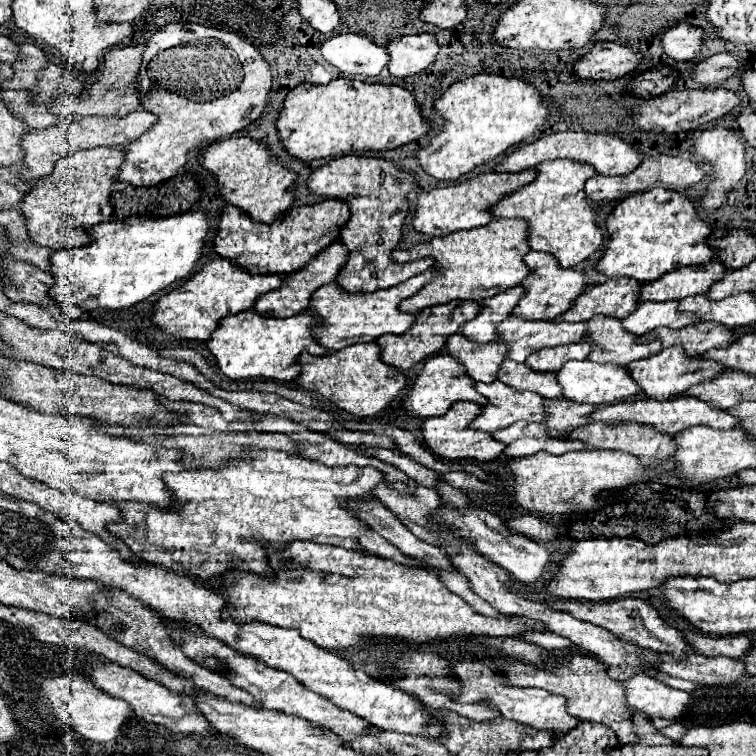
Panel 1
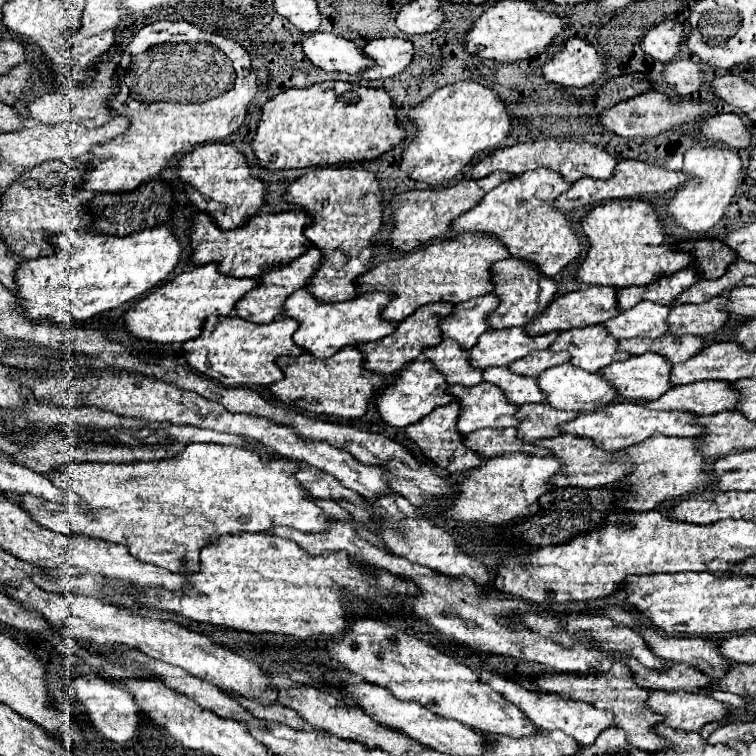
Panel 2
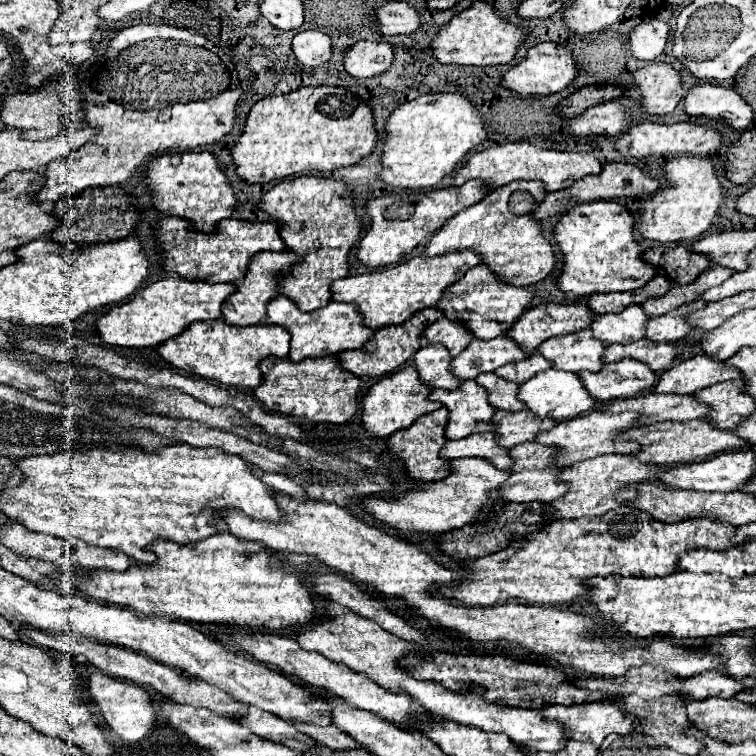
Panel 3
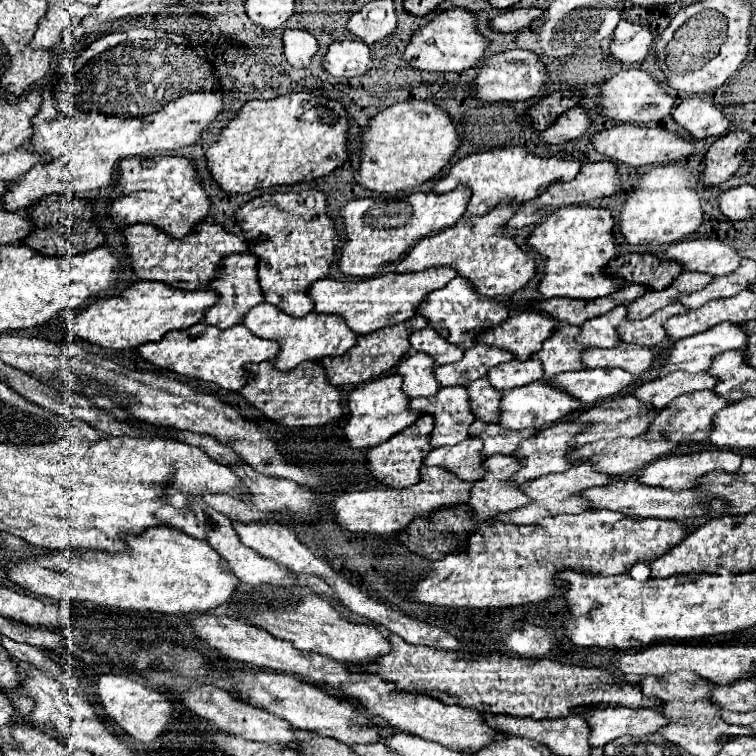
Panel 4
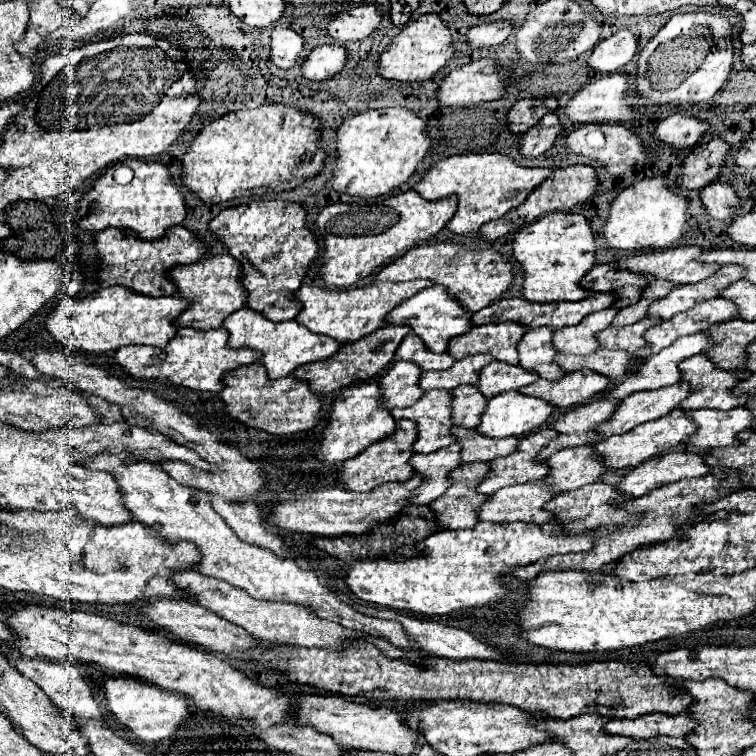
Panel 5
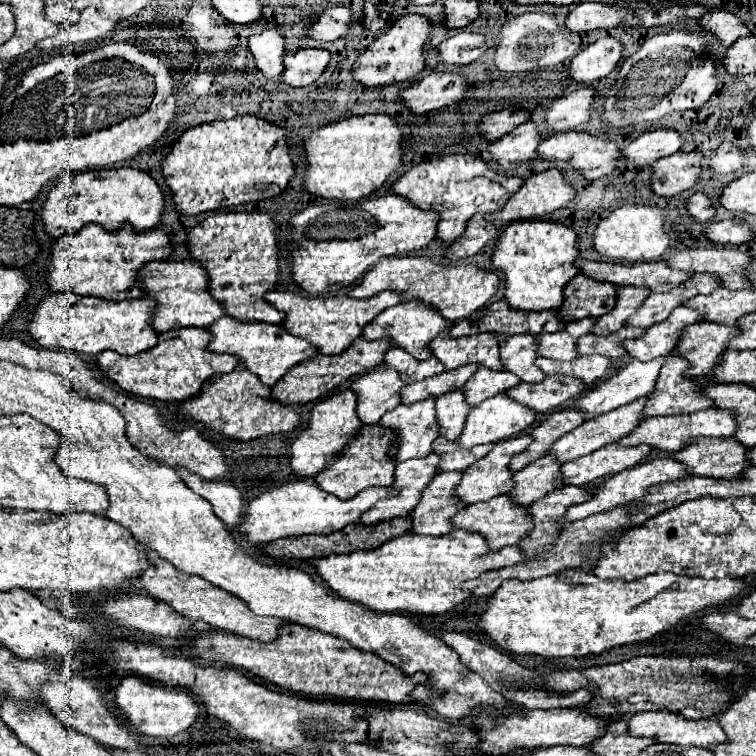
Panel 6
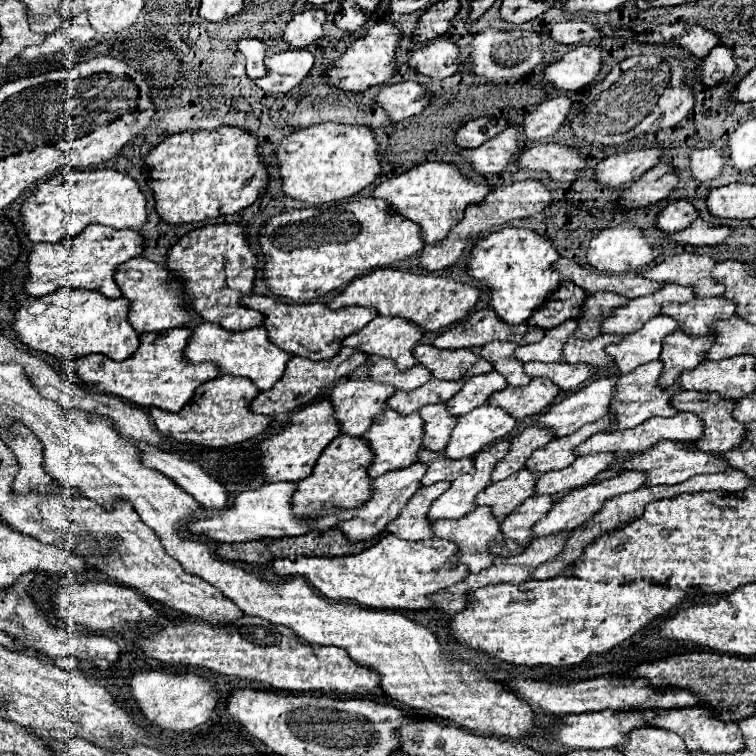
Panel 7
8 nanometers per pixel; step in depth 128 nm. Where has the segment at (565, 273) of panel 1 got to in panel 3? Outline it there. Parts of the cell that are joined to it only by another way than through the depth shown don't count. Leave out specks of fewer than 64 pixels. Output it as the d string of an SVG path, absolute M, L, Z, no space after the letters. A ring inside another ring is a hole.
M478 264L476 268L470 268L464 278L460 278L448 296L440 300L438 308L448 316L448 318L460 318L476 338L482 340L492 340L504 332L508 332L516 320L522 316L522 312L528 310L528 306L534 300L534 292L524 288L524 286L512 286L500 280L488 264Z

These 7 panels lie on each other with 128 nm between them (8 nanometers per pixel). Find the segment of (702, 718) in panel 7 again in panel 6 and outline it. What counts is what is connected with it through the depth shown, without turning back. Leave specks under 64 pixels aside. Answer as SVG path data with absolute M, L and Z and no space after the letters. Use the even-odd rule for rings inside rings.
M638 712L628 722L632 736L648 736L658 742L672 742L680 746L708 748L712 744L726 742L726 734L714 718L688 720L682 714L672 712Z

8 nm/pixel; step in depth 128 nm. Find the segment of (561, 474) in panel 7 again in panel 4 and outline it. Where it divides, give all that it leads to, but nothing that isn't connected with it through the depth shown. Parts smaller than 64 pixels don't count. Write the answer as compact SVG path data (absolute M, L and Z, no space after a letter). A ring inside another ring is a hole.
M698 390L698 392L690 392L684 394L676 400L672 400L672 404L668 404L664 410L658 412L650 432L644 434L644 438L658 438L658 436L668 436L672 440L688 440L688 442L708 442L712 428L714 428L714 416L718 414L718 410L730 406L732 402L726 400L724 396L718 396L714 390Z

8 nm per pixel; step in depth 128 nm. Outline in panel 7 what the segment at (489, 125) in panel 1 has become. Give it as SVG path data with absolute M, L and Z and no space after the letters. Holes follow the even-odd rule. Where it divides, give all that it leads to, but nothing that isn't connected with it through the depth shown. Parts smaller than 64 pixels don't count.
M324 122L286 136L278 150L284 194L312 206L346 200L376 182L382 174L380 144L370 126Z

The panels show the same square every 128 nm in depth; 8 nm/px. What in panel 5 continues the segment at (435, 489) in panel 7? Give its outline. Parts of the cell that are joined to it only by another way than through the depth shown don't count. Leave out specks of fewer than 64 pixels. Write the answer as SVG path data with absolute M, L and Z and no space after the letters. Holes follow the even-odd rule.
M488 462L464 464L464 468L456 468L456 472L452 472L456 476L456 484L452 484L452 488L444 492L444 496L436 498L430 504L430 508L440 514L440 524L444 524L444 528L472 528L480 522L478 510L490 496L480 494L476 486L488 476L488 472Z

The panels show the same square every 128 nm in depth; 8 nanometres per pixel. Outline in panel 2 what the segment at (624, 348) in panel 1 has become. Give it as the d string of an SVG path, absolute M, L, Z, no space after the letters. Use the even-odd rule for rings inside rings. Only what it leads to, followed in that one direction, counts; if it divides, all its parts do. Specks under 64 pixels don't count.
M604 324L566 330L560 334L560 340L552 344L552 350L568 350L572 354L570 362L588 372L598 372L616 360L630 358L628 352L618 350L618 340L610 336Z

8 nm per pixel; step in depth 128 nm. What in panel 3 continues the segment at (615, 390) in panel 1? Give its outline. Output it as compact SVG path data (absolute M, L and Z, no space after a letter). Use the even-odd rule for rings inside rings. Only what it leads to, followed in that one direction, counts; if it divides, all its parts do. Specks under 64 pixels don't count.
M544 370L536 376L532 376L528 382L524 382L520 386L518 392L520 400L524 400L526 408L536 412L540 418L548 416L548 418L556 418L556 420L568 420L568 418L576 418L582 412L588 412L590 408L594 408L596 398L584 388L580 376L576 372L564 372L564 370Z

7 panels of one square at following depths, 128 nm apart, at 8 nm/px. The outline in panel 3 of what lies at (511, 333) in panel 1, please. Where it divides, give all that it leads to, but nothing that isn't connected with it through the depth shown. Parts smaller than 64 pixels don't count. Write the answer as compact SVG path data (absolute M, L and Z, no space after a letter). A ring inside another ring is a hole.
M508 334L494 340L474 338L472 344L468 344L468 348L452 360L452 372L456 372L460 380L472 380L482 372L494 372L504 364L524 360L528 354L534 352L522 350Z

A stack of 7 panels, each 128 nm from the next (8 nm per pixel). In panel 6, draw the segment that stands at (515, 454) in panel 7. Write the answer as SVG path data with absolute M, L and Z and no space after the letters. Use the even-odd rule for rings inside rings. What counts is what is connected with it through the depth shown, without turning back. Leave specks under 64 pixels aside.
M564 408L564 410L558 410L558 412L550 414L548 418L544 418L532 430L534 442L528 446L526 452L522 452L520 456L516 456L516 460L512 460L512 468L522 470L532 460L544 456L558 438L562 438L572 428L580 426L584 422L584 418L586 418L584 412L576 410L576 408Z

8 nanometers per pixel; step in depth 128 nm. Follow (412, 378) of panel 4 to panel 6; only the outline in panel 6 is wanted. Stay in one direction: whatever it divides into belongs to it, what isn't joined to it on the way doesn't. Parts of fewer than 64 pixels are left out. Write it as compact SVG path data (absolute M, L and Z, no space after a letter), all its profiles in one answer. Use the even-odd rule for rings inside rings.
M388 366L370 370L354 380L352 390L356 390L360 396L356 410L360 412L360 420L364 420L364 424L380 422L384 412L394 410L398 404L402 404L402 388L404 382L400 380L400 374Z

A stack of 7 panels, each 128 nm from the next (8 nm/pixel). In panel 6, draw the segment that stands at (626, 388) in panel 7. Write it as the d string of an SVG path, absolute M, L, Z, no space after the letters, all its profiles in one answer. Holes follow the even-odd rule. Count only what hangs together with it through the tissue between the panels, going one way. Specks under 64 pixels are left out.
M680 356L664 362L660 370L660 380L656 392L648 396L644 414L646 416L666 416L666 414L690 414L696 410L708 410L714 406L714 400L702 392L702 386L686 376L690 362Z

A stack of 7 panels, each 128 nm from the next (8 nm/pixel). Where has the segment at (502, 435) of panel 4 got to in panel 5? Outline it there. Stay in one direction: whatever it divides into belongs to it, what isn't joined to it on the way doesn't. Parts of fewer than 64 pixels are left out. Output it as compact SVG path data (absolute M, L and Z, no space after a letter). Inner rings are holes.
M456 426L452 432L458 434L458 442L462 444L460 454L464 456L464 462L488 462L516 452L516 446L518 446L516 436L488 438L478 430L464 428L464 426Z

